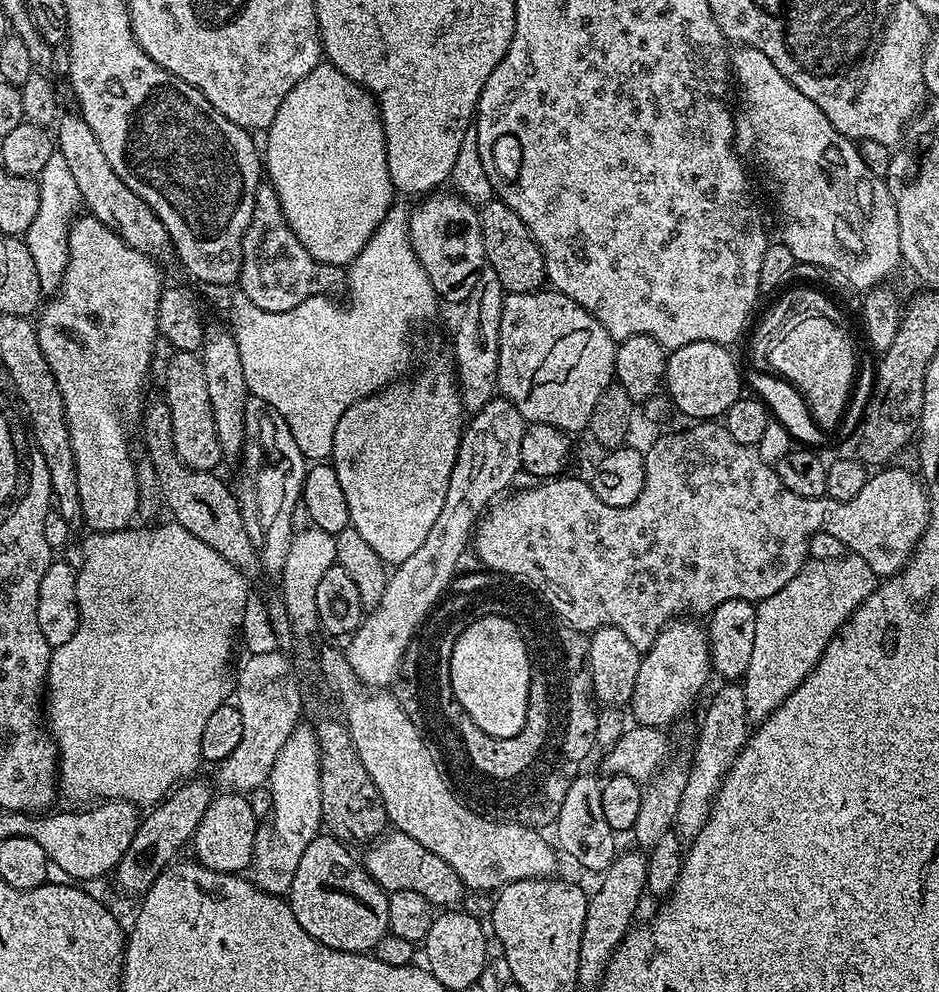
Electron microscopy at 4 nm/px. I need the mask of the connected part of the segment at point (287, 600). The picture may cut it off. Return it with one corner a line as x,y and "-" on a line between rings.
305,526
301,532
299,529
293,535
290,551
286,554
286,566
282,566
278,574
280,580
278,592
286,606
286,614
290,614
292,634
297,641
310,639
320,628
314,594
318,594
318,582
322,582
322,574
326,574
326,570
330,570
335,563
336,537
333,533

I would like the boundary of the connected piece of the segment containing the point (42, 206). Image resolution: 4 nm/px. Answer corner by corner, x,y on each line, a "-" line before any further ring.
59,150
53,151
50,162
38,177
40,185
40,201
38,214
34,214
34,222
30,222
26,233
26,243
30,250
30,258
34,258
34,266
38,269
41,289
59,289
60,280
64,277
64,267
68,264
68,200
76,200
78,193
76,183
66,170
66,158
62,158

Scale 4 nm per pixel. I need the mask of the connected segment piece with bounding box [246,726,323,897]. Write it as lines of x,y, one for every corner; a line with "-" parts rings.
297,726
286,738
286,746
278,750
278,758
274,758
274,766
268,775
266,787
272,795
270,805
270,821
272,828
257,827
256,841
253,844
251,867
246,872
247,879
257,888
272,896
283,897
294,882
294,870
298,870
298,858
302,858
306,846
321,831
322,828
322,790
320,789
320,747
316,741
316,733
311,727

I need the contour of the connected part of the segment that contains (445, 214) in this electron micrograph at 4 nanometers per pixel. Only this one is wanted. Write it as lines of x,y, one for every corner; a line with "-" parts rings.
437,190
417,204
420,205
413,207
408,217
408,237
414,254
422,270
426,270
437,297
443,303
445,300
448,304
463,305
486,267
479,211
452,190

